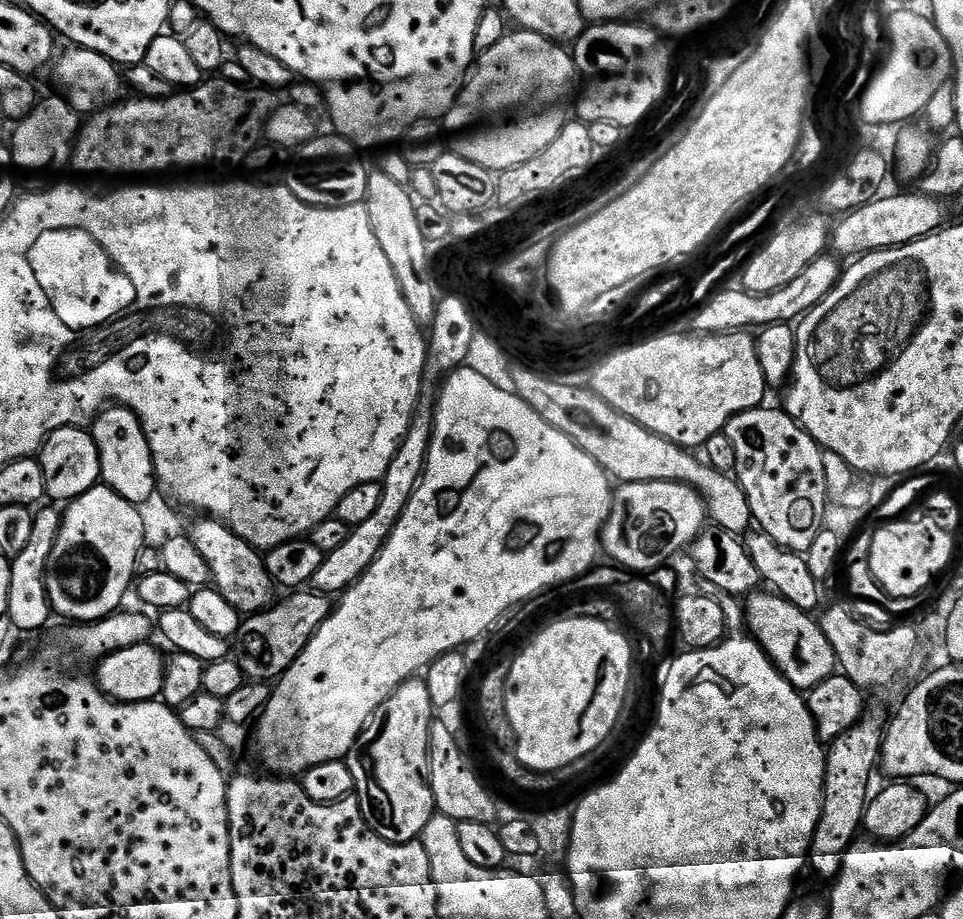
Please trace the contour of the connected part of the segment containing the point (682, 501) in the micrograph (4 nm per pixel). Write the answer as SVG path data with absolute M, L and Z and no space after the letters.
M661 480L621 483L619 487L615 489L608 521L600 533L600 543L603 555L629 568L632 571L629 573L652 574L648 572L674 559L705 531L704 500L693 488Z

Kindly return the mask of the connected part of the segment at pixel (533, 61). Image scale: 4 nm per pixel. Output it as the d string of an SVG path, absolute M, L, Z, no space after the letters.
M515 30L504 36L493 48L483 49L474 71L460 89L460 99L455 108L448 111L446 123L454 131L464 132L464 137L454 145L457 156L466 158L493 174L522 166L530 158L542 154L554 138L564 129L568 116L568 99L573 99L572 83L577 83L578 73L573 53L554 40L547 40L533 32Z

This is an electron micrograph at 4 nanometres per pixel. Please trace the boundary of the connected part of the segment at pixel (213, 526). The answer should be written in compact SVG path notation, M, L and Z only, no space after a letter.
M200 518L190 531L190 538L210 570L211 583L230 607L241 614L255 614L265 611L273 603L274 585L264 565L264 556L252 545L238 538L220 520L211 518Z

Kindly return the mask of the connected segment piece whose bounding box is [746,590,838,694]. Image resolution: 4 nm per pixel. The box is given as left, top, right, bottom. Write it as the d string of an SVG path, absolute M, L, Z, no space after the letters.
M768 590L749 595L746 602L746 628L751 639L760 645L780 675L785 676L797 692L807 694L833 676L838 668L836 655L819 623L809 613Z

